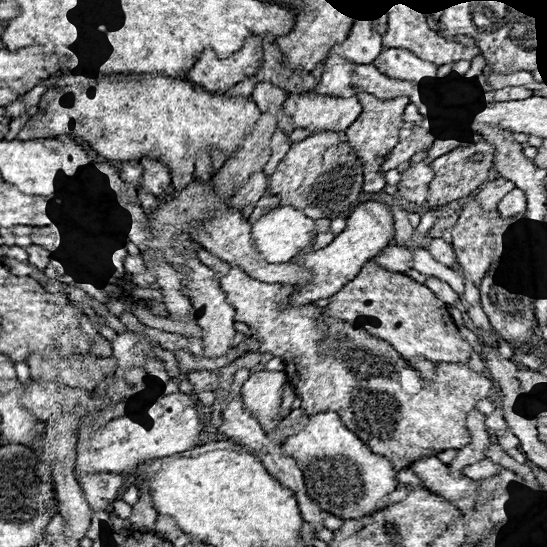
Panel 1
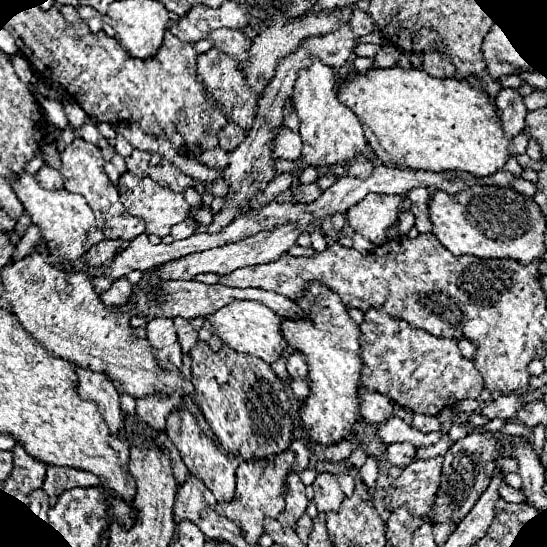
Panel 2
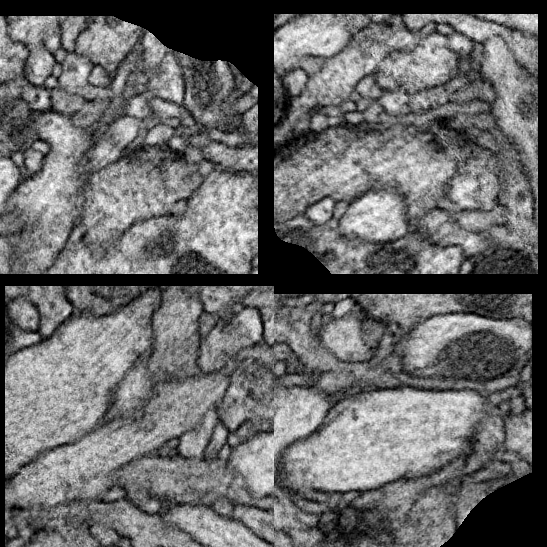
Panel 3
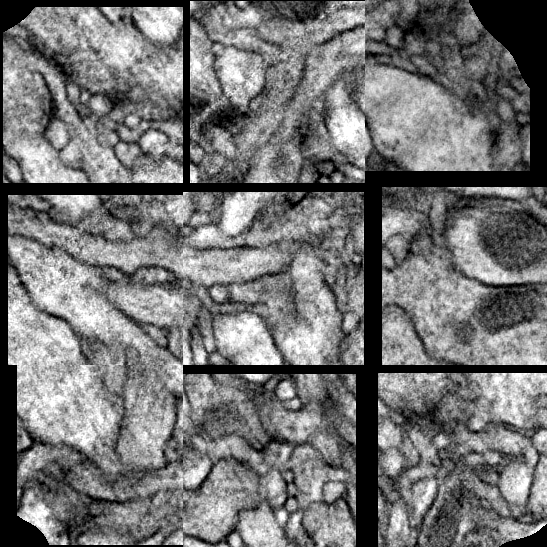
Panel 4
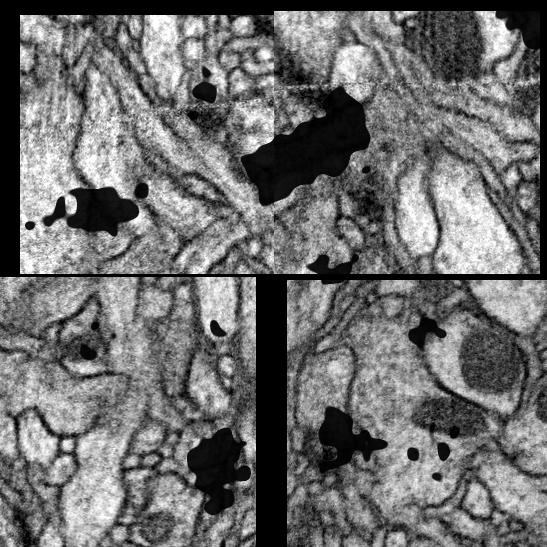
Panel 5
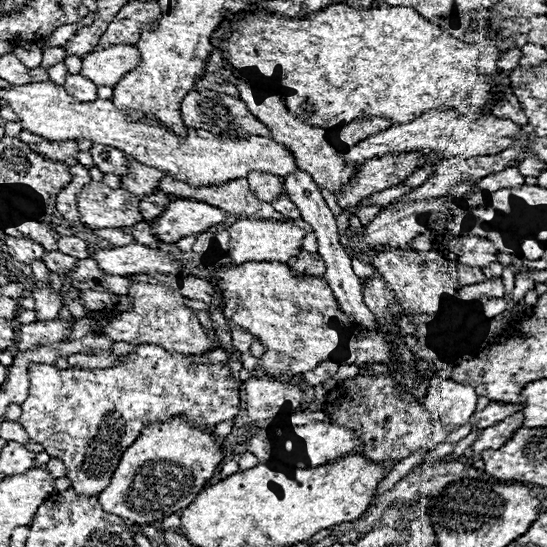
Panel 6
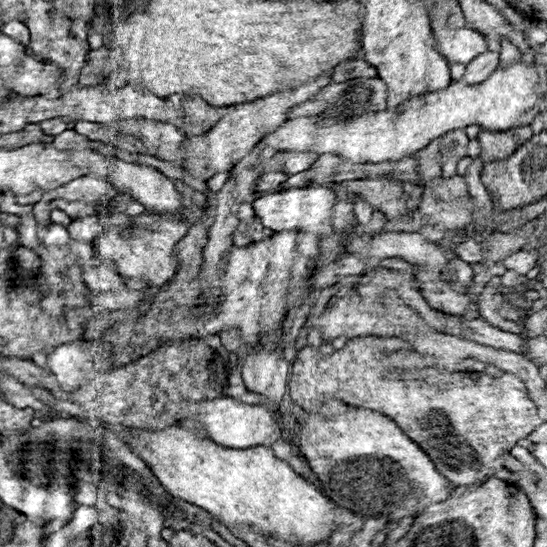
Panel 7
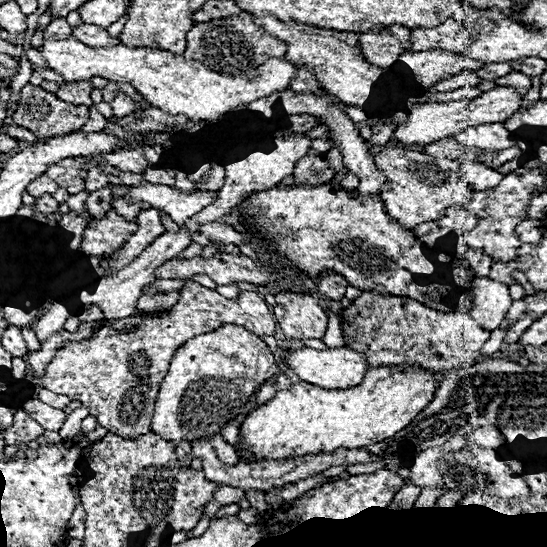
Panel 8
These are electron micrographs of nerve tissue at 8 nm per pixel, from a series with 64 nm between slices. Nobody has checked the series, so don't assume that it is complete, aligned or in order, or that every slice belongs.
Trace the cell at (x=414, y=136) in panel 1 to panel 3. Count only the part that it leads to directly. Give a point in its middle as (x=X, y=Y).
(x=40, y=63)

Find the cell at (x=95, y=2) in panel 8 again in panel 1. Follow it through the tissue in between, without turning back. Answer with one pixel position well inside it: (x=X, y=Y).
(x=400, y=64)

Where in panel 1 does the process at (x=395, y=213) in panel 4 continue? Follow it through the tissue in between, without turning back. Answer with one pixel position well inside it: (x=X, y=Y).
(x=262, y=393)

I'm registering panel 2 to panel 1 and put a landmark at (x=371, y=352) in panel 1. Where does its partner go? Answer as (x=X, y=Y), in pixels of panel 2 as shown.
(x=434, y=317)

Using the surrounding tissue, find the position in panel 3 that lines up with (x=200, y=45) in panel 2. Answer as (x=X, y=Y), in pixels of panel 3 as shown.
(x=452, y=207)

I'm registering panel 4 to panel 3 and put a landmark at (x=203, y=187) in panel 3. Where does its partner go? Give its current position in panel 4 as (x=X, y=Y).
(x=479, y=405)

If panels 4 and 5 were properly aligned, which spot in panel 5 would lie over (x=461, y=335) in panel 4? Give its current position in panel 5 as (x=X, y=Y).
(x=385, y=411)

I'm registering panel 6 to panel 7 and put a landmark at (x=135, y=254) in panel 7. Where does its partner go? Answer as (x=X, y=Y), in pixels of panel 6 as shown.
(x=421, y=293)

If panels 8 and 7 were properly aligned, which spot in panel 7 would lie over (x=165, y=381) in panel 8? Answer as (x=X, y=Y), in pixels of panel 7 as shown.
(x=417, y=448)

